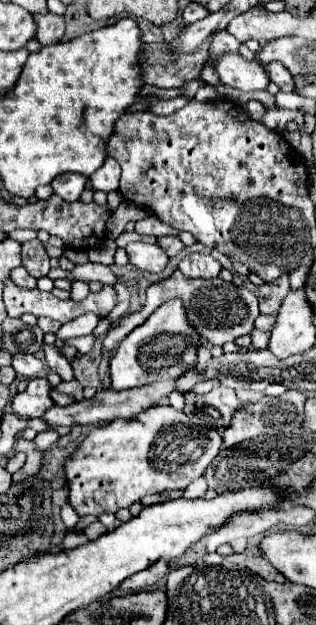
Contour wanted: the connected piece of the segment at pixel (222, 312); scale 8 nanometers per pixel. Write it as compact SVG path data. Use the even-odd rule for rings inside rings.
M175 271L169 279L163 279L155 285L151 285L147 289L147 295L149 295L149 299L147 299L147 303L143 305L141 311L137 311L133 315L127 315L127 317L121 317L113 325L113 329L107 333L103 343L109 351L113 351L123 337L127 337L135 327L143 325L153 311L157 311L163 303L167 303L171 299L181 299L183 301L189 325L195 327L195 331L199 333L203 343L211 343L211 345L223 345L227 341L235 341L241 335L249 335L253 331L253 321L259 315L257 297L249 289L227 283L221 277L209 279L209 281L207 279L187 279L187 277L183 277L183 273Z

